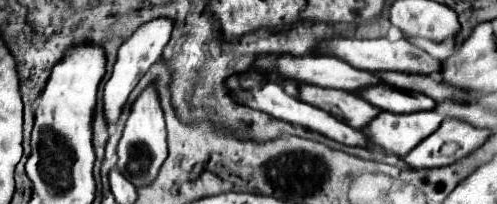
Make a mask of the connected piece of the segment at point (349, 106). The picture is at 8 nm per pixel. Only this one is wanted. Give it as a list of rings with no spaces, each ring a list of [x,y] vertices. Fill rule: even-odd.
[[[301,83],[299,99],[331,113],[333,117],[345,121],[353,129],[363,129],[365,123],[369,123],[369,119],[373,119],[373,115],[381,111],[373,107],[371,103],[363,101],[357,93],[341,91],[341,89],[327,89],[327,87],[309,85],[309,83]]]

